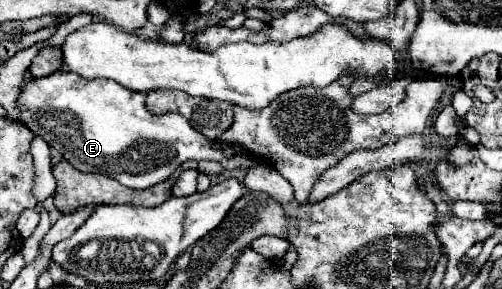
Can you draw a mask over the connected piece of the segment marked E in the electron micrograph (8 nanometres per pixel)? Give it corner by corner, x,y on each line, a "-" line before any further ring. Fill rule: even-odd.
57,71
39,79
31,79
25,83
17,97
17,107
21,111
19,121
25,123
35,135
43,137
53,151
65,157
75,169
83,173
105,173
117,179
121,185
129,189
149,189
161,181
167,181
173,171
185,161
217,161
223,169
249,169
257,165
257,159
247,153
247,149
229,145
223,141
207,139
197,133
183,115
165,113
153,115
145,107
145,95
125,89
123,85
111,79
85,79
71,71

